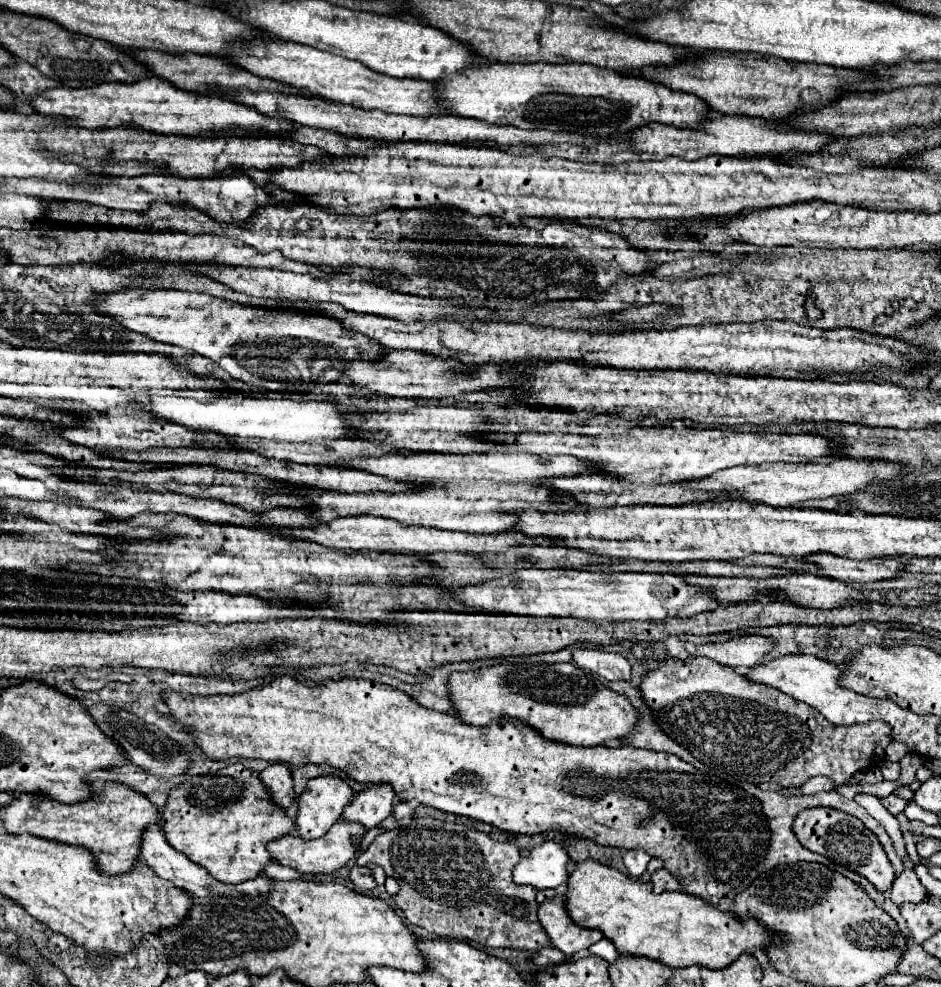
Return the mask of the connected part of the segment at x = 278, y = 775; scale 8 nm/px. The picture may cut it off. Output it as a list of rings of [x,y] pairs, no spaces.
[[[271,764],[269,768],[265,768],[259,774],[261,782],[265,784],[271,800],[281,806],[281,808],[289,808],[295,802],[295,794],[293,794],[293,782],[291,782],[291,772],[287,770],[287,766],[283,764]]]

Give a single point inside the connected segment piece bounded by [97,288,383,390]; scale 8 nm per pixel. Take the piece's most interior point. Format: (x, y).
(266, 348)

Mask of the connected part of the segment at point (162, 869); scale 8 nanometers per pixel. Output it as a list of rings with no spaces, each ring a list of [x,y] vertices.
[[[157,822],[149,824],[147,832],[141,836],[141,856],[143,856],[145,864],[151,866],[153,870],[157,870],[157,874],[161,878],[173,882],[177,888],[185,890],[193,898],[203,898],[203,896],[233,896],[235,898],[235,896],[247,896],[247,894],[267,894],[269,888],[273,886],[273,880],[267,878],[267,876],[259,876],[259,878],[253,878],[253,880],[247,880],[247,882],[241,882],[241,884],[217,882],[213,876],[207,874],[205,868],[193,864],[187,856],[181,856],[177,850],[173,850],[169,846],[169,842],[165,840],[165,834],[161,832]]]

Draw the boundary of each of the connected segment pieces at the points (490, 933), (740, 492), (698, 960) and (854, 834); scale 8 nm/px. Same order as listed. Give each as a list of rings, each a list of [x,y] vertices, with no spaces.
[[[413,818],[405,828],[379,834],[357,858],[357,864],[377,864],[387,876],[393,876],[399,882],[399,892],[393,896],[393,902],[403,918],[413,926],[421,926],[439,938],[477,942],[487,948],[517,948],[535,952],[547,946],[549,938],[541,932],[541,924],[537,920],[537,890],[531,886],[519,886],[511,878],[511,870],[519,860],[519,846],[513,842],[495,842],[487,834],[471,830],[465,824]]]
[[[835,458],[829,464],[785,464],[771,462],[761,466],[735,466],[725,472],[715,472],[709,480],[687,480],[687,488],[699,488],[703,492],[729,492],[729,500],[749,500],[751,504],[769,504],[769,506],[795,506],[801,500],[809,498],[829,498],[829,496],[849,496],[867,484],[879,480],[891,480],[901,472],[901,466],[885,460],[851,460]]]
[[[595,860],[577,862],[575,870],[569,874],[565,902],[565,910],[575,924],[603,932],[619,954],[653,958],[669,968],[699,964],[719,970],[741,954],[763,950],[773,940],[757,920],[741,924],[731,912],[719,912],[705,900],[687,896],[685,892],[653,894],[649,882],[643,884]]]
[[[809,808],[799,812],[799,816],[793,822],[793,832],[801,846],[809,848],[811,852],[817,852],[857,874],[867,878],[879,892],[887,892],[895,880],[895,870],[879,844],[877,836],[863,826],[861,820],[843,814],[833,808]]]

